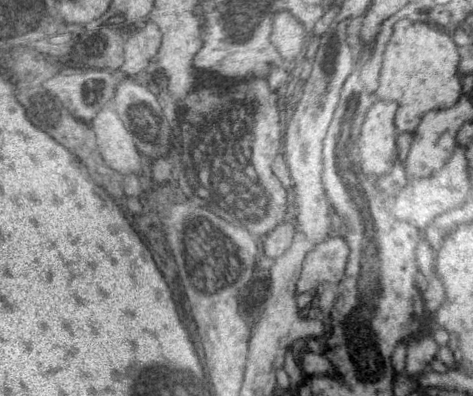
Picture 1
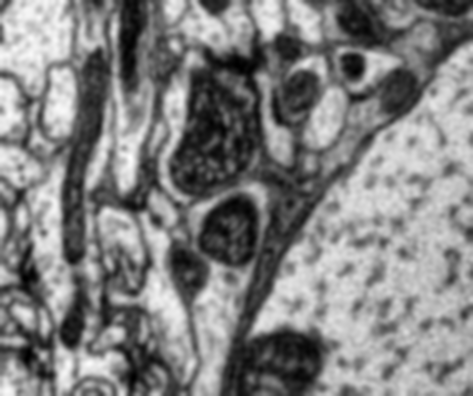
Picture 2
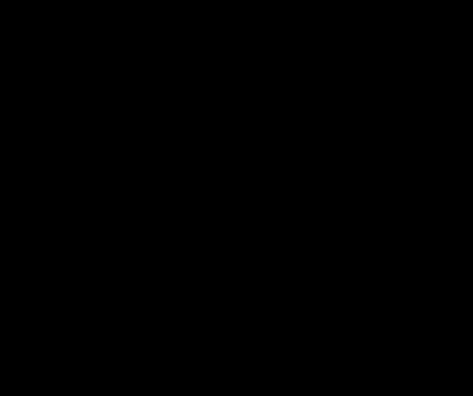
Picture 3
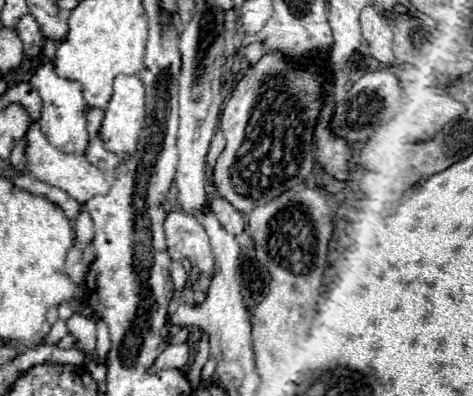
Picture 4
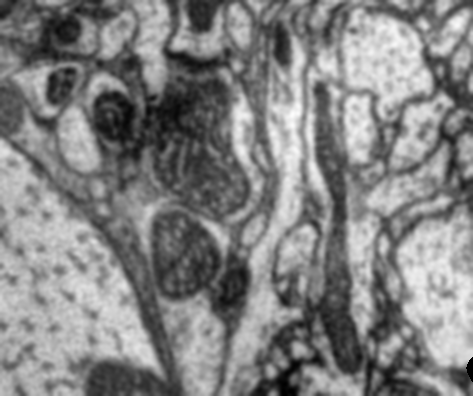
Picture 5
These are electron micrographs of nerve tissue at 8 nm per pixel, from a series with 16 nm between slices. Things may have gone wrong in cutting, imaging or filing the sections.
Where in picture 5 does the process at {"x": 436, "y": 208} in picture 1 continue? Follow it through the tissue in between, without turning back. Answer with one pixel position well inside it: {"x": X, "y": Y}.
{"x": 394, "y": 192}

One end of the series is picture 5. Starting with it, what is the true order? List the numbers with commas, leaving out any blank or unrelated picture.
5, 1, 4, 2

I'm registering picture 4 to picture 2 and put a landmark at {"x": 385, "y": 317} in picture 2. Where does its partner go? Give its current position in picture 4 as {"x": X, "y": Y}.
{"x": 443, "y": 354}

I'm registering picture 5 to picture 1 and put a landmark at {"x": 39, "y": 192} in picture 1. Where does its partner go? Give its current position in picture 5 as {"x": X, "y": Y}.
{"x": 3, "y": 202}

